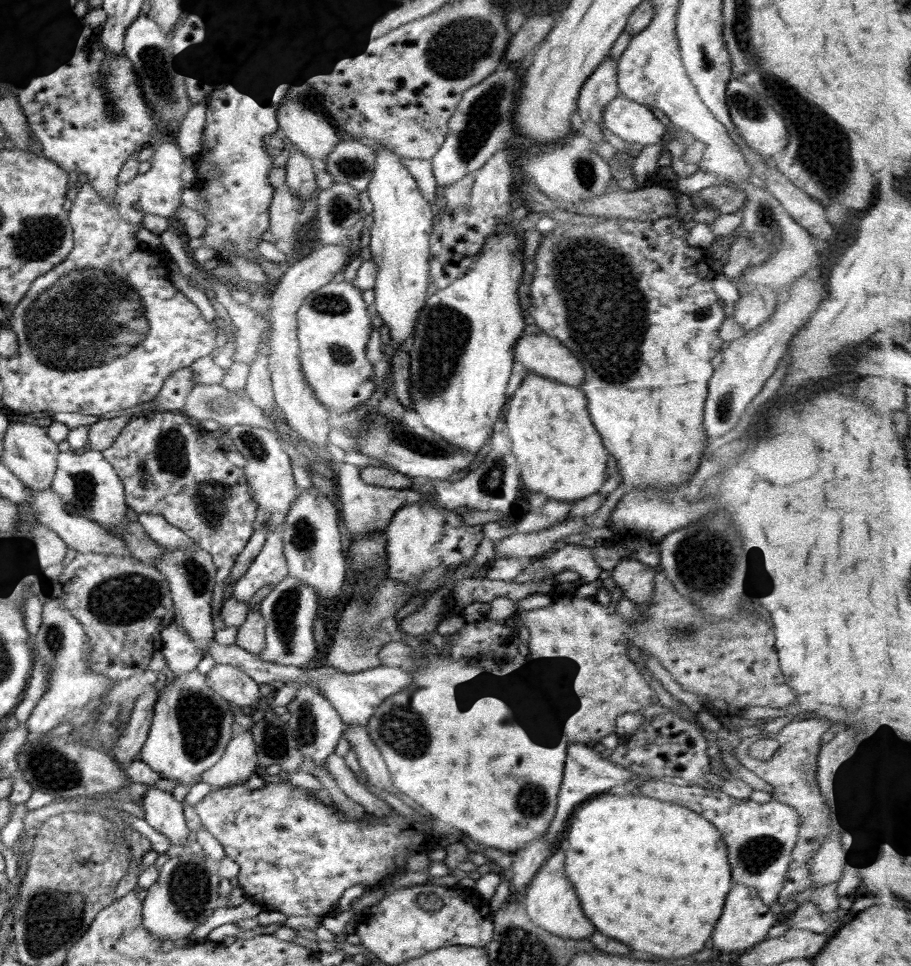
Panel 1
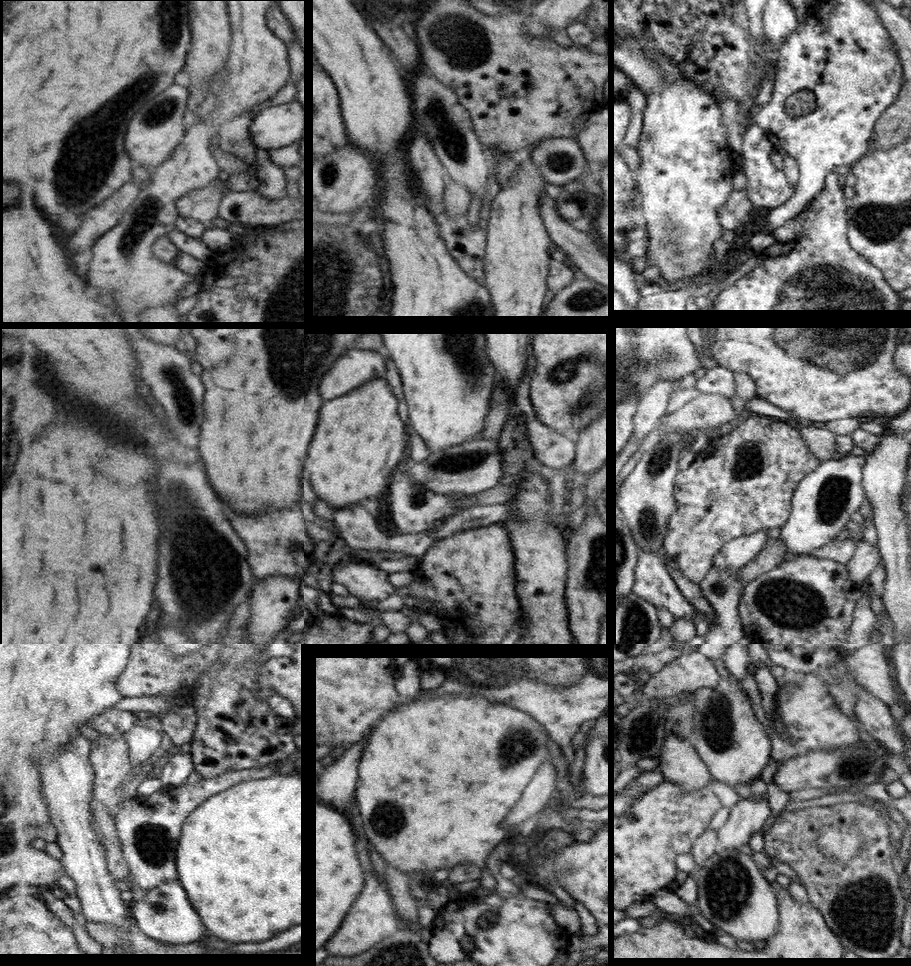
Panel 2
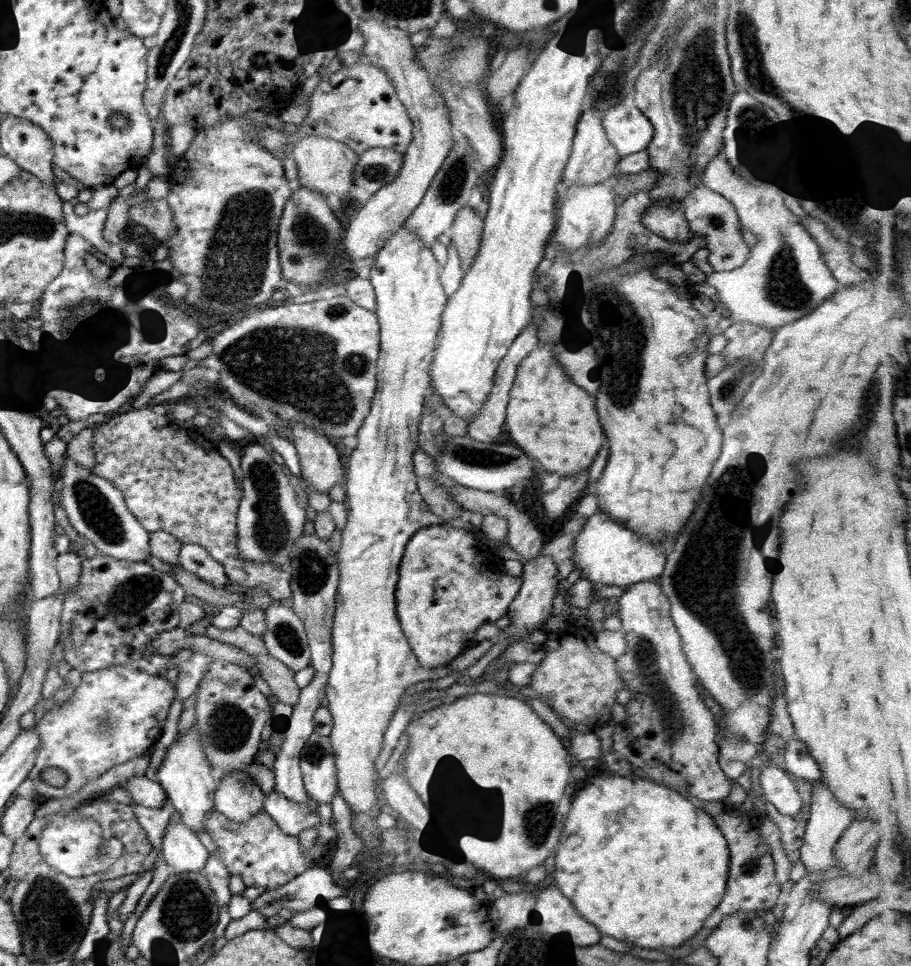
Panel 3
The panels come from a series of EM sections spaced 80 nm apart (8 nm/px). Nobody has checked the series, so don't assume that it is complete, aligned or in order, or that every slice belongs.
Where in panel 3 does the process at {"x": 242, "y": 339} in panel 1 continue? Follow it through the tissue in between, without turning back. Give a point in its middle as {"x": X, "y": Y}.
{"x": 316, "y": 363}

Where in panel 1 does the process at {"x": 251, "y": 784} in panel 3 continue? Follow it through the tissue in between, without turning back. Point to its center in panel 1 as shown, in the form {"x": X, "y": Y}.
{"x": 239, "y": 764}

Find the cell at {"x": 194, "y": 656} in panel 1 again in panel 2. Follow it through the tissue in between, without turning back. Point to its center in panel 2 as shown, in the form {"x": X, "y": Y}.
{"x": 734, "y": 658}

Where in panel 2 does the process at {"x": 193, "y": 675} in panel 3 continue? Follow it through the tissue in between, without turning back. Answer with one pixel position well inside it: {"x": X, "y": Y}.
{"x": 722, "y": 589}

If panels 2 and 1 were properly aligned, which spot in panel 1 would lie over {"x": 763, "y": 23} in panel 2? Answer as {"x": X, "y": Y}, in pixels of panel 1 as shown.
{"x": 154, "y": 36}

